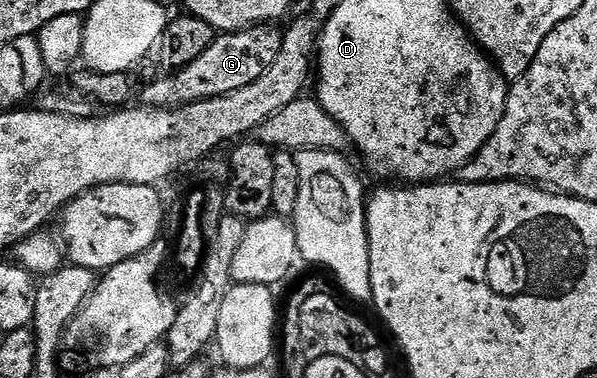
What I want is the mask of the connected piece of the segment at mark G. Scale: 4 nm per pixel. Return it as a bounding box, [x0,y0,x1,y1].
[143,24,282,110]

